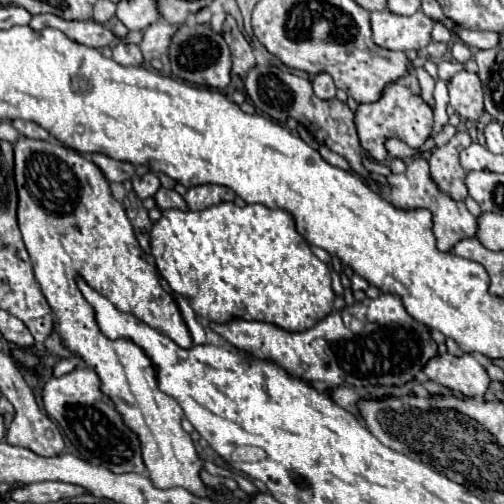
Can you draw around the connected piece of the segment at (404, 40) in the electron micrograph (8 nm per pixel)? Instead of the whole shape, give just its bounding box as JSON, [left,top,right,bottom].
[370,10,434,52]

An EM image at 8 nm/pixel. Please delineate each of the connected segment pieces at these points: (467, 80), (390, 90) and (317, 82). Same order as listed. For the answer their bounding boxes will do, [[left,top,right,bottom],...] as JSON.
[[448,70,484,122],[354,82,432,162],[312,72,336,100]]

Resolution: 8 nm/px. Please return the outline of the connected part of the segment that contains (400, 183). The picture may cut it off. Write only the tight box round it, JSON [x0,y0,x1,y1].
[388,158,476,252]

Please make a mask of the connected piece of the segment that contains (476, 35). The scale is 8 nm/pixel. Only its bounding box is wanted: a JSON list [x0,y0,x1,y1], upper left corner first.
[454,26,498,48]

